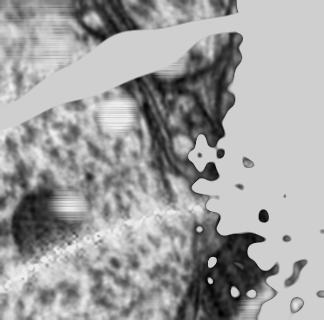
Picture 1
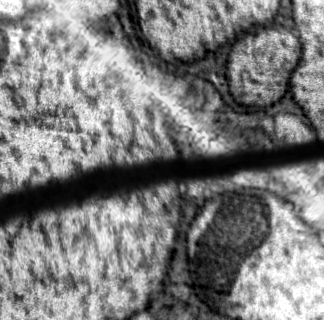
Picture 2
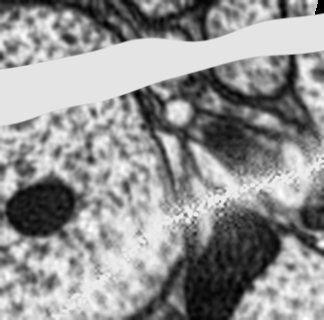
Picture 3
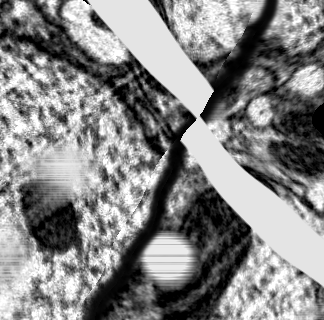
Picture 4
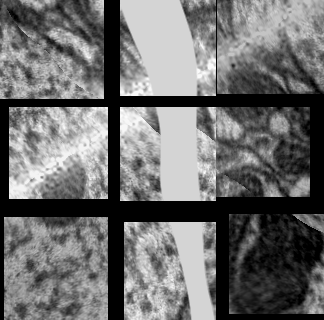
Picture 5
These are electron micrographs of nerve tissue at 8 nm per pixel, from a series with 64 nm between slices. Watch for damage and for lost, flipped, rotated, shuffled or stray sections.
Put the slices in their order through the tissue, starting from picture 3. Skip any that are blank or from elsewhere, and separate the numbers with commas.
3, 1, 5, 2, 4

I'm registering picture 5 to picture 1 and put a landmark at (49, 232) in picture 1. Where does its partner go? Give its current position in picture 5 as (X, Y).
(64, 180)

